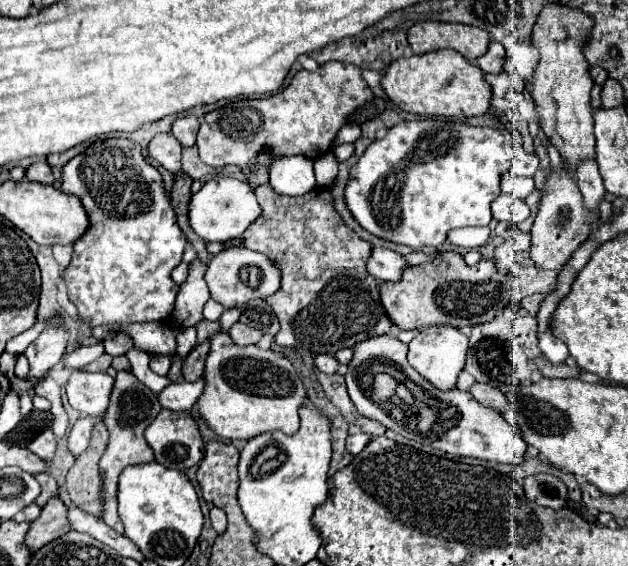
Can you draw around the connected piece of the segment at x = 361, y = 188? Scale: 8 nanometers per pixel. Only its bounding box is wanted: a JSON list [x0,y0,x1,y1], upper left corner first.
[346,118,514,250]

